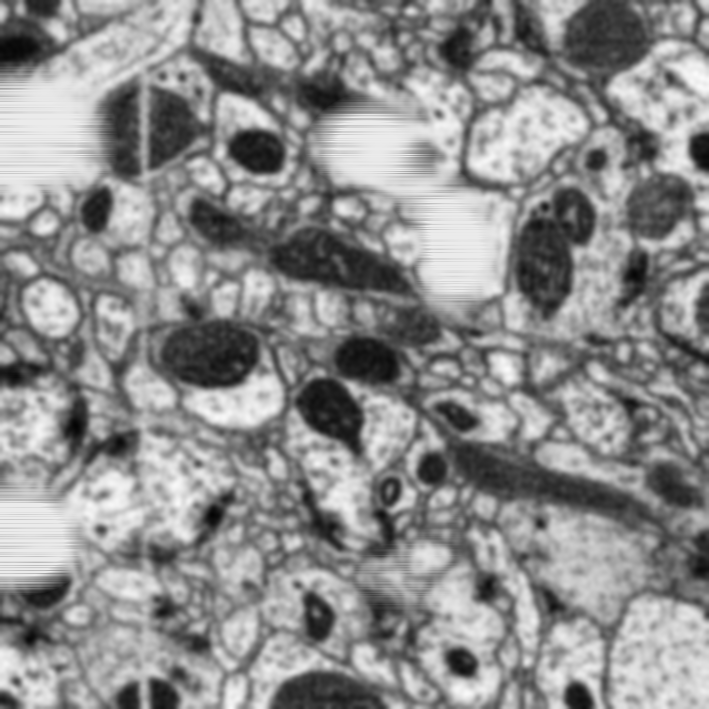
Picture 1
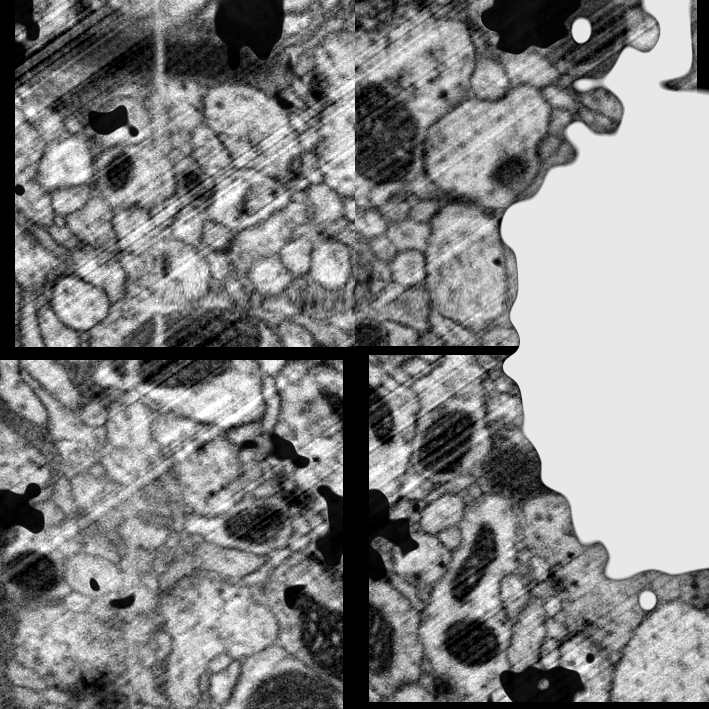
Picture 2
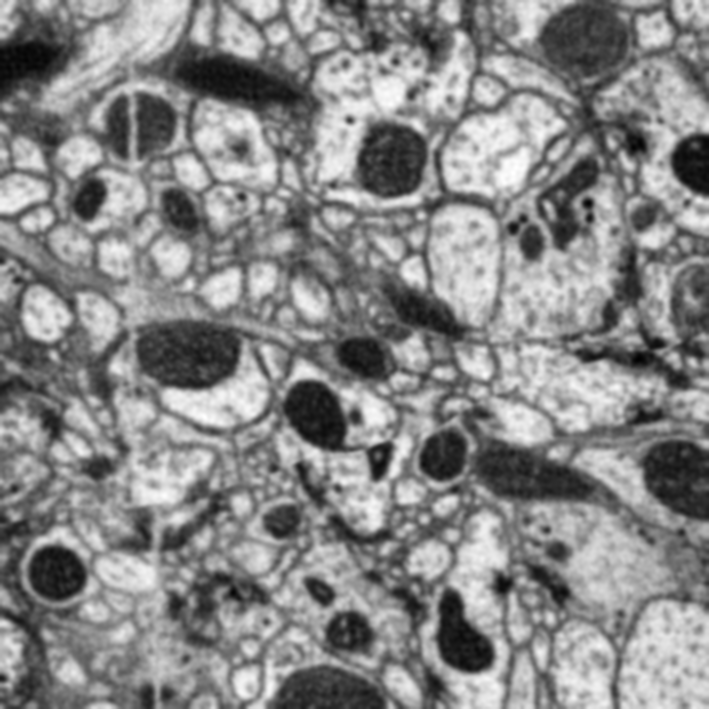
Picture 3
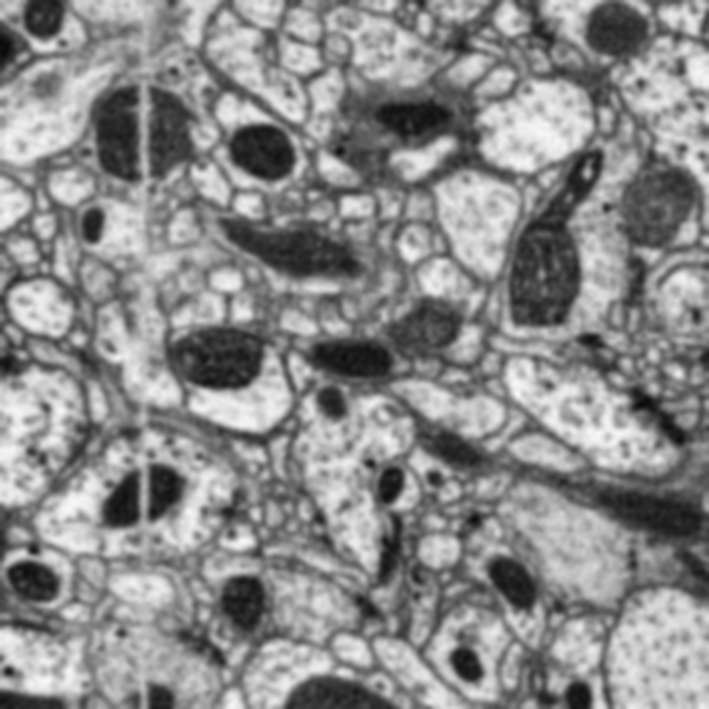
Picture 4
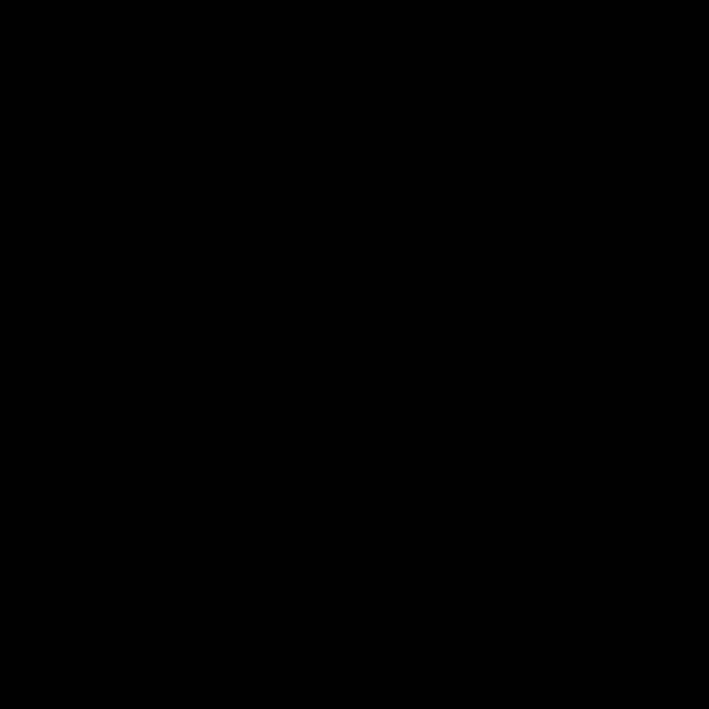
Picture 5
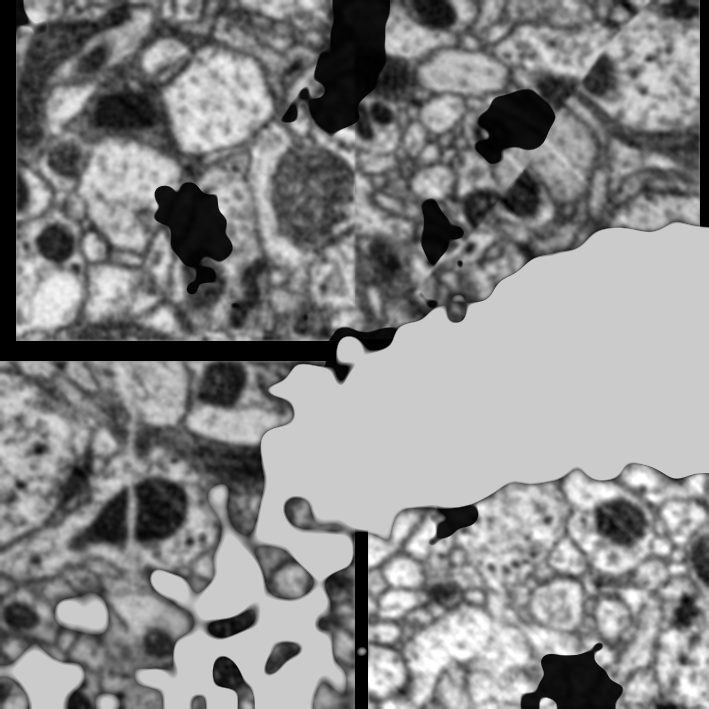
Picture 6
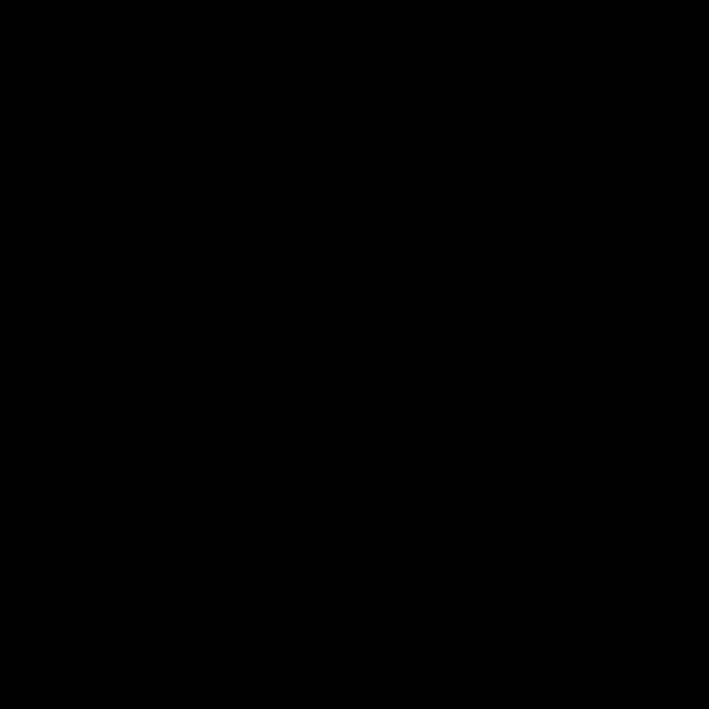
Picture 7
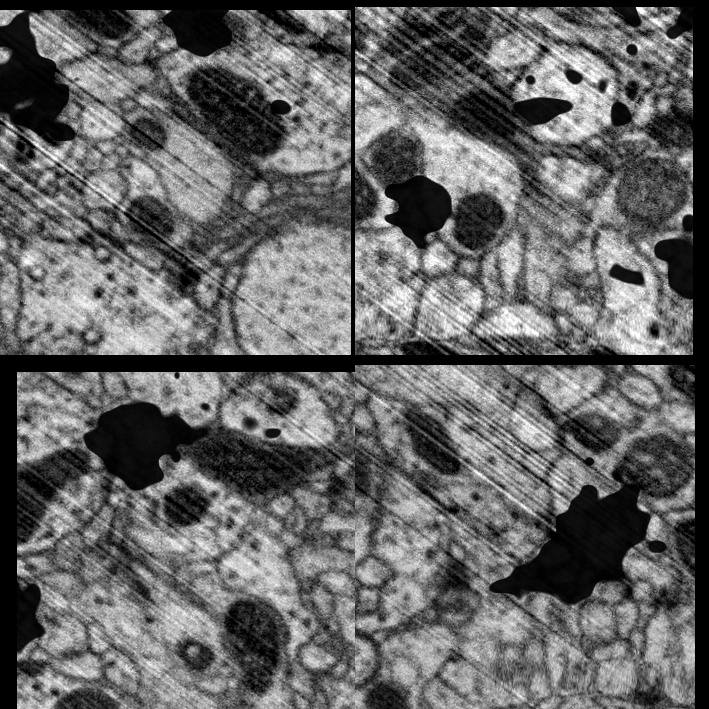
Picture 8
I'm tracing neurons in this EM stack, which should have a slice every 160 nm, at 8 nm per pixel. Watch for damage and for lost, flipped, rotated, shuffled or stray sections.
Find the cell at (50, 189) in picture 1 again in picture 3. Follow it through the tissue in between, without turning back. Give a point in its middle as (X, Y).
(26, 155)

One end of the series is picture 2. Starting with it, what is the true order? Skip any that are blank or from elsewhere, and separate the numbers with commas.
2, 3, 1, 4, 6, 8

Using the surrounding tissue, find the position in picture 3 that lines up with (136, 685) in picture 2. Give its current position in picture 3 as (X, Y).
(160, 677)

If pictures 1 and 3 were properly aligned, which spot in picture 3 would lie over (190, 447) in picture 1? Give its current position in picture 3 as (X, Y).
(178, 450)

